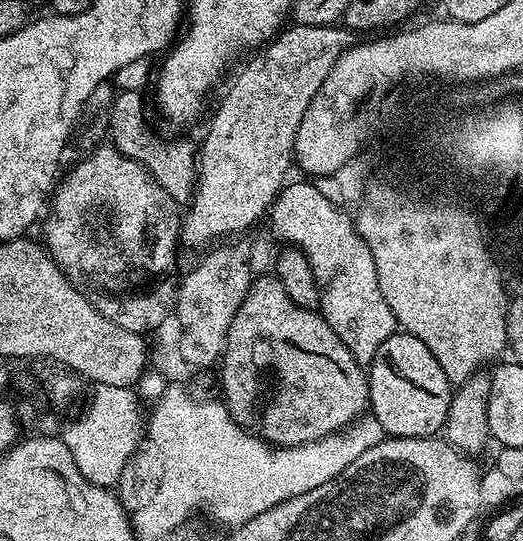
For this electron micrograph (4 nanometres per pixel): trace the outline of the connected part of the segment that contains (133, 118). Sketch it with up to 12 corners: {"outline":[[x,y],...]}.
{"outline":[[144,94],[114,96],[111,145],[156,186],[187,205],[197,147],[165,141],[145,121]]}

